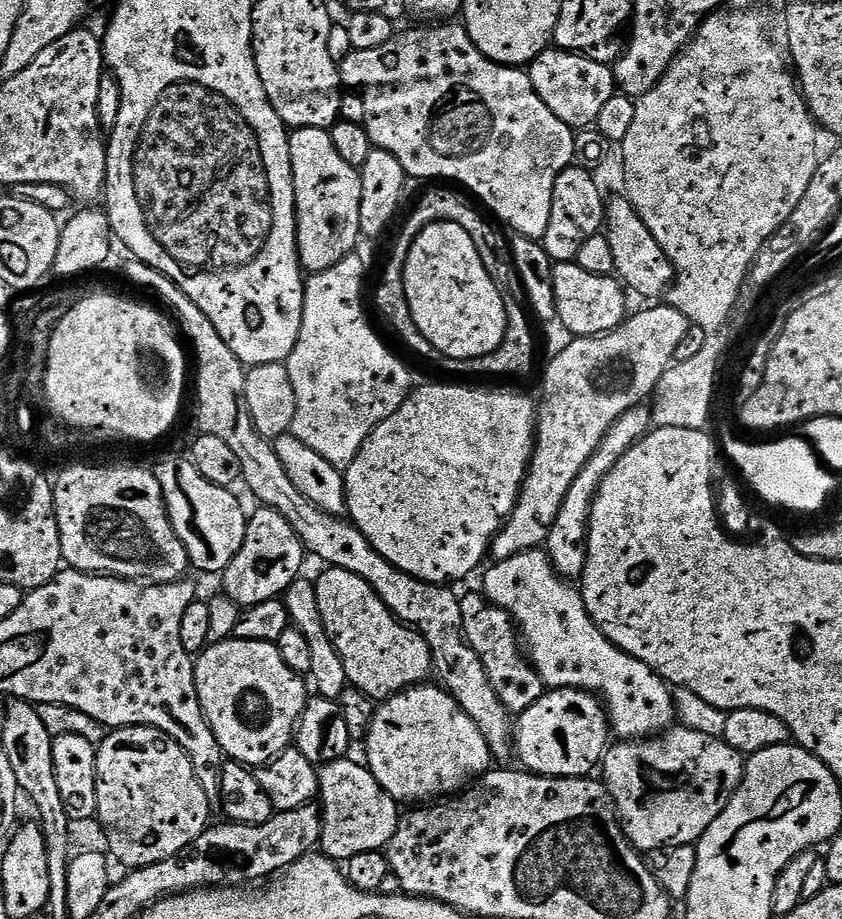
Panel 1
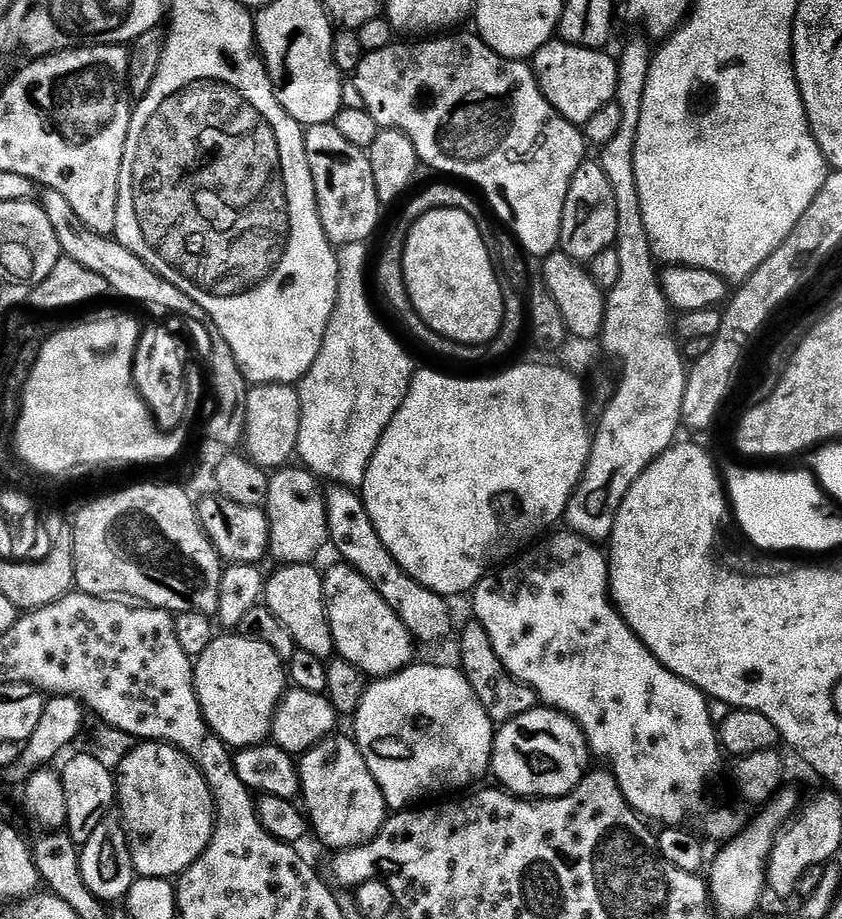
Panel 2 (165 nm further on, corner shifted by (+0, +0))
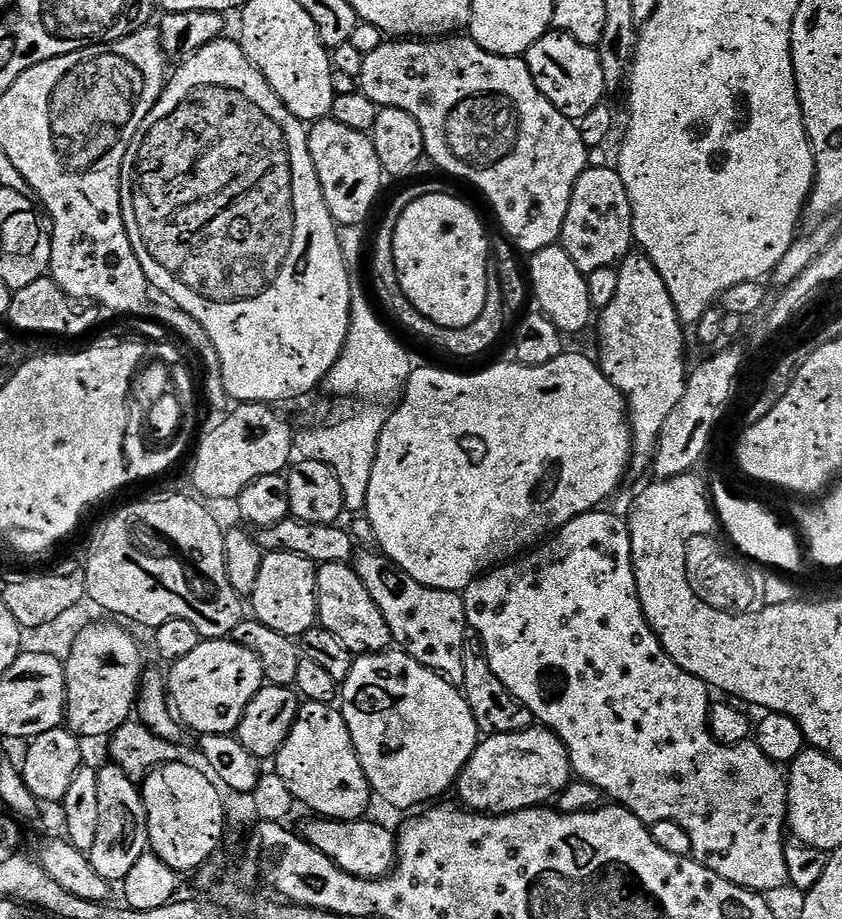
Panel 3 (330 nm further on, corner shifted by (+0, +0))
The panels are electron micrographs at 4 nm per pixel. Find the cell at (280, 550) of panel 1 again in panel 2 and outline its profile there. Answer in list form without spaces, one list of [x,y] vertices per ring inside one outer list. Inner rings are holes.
[[[284,466],[271,473],[268,481],[268,547],[267,551],[281,565],[311,564],[329,543],[328,514],[324,506],[321,483],[303,466]]]

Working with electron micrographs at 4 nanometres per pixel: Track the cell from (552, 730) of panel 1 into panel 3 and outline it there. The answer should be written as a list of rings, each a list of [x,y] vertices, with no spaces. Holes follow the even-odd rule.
[[[533,726],[518,734],[498,734],[484,736],[477,744],[474,754],[466,762],[456,779],[454,792],[460,795],[459,803],[465,809],[477,814],[503,814],[520,812],[523,808],[534,808],[549,803],[548,799],[559,797],[573,779],[572,764],[568,761],[568,751],[561,740],[550,729]]]

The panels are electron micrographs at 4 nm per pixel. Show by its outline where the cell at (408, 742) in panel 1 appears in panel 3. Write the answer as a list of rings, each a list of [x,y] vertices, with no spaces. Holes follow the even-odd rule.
[[[385,650],[383,652],[369,652],[367,654],[360,654],[355,657],[352,661],[352,669],[350,670],[350,674],[347,676],[346,679],[342,682],[342,699],[339,701],[338,707],[340,710],[340,713],[344,716],[344,720],[348,723],[348,729],[350,730],[350,738],[354,742],[354,746],[356,747],[356,753],[358,754],[358,758],[362,762],[362,770],[366,774],[366,778],[368,779],[368,784],[370,787],[372,787],[373,793],[377,797],[380,796],[382,799],[385,800],[386,803],[389,804],[392,808],[416,808],[419,806],[419,804],[427,805],[429,802],[427,800],[432,800],[435,798],[435,796],[440,796],[443,794],[444,791],[451,789],[453,785],[455,785],[456,779],[460,776],[460,771],[464,769],[466,766],[466,762],[469,760],[470,757],[474,754],[474,750],[476,749],[477,744],[480,743],[482,739],[482,733],[480,731],[480,727],[477,726],[477,724],[474,722],[474,714],[470,710],[470,706],[468,705],[468,700],[463,694],[463,691],[457,685],[453,684],[452,681],[444,679],[443,676],[440,675],[440,673],[435,672],[434,670],[430,670],[426,666],[422,666],[419,664],[415,658],[412,656],[409,656],[407,652],[403,650],[395,650],[396,652],[392,652],[393,650]]]

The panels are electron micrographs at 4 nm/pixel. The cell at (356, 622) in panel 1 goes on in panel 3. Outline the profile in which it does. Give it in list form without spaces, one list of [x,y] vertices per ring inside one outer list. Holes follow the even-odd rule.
[[[321,564],[316,570],[319,627],[330,630],[354,654],[383,652],[393,643],[390,626],[378,610],[378,602],[370,598],[370,590],[358,578],[355,567],[348,564]]]

